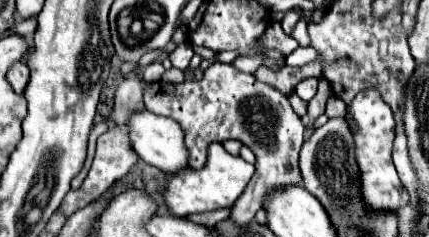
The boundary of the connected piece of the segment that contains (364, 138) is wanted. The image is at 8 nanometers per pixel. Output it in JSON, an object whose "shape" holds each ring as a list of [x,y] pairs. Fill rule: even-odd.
{"shape":[[[365,89],[357,93],[357,97],[347,105],[347,121],[355,123],[353,131],[353,141],[355,141],[355,157],[361,173],[361,199],[365,201],[367,209],[373,209],[373,213],[383,213],[391,211],[397,213],[405,201],[409,201],[409,193],[401,193],[399,187],[401,179],[395,171],[395,165],[391,161],[391,149],[393,149],[393,137],[395,137],[395,119],[393,111],[385,101],[381,101],[381,93],[377,89]]]}

